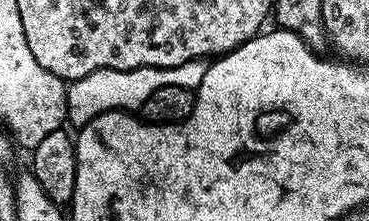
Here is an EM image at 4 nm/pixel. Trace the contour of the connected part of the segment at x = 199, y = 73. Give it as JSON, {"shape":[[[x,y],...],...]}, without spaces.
{"shape":[[[191,59],[182,65],[172,67],[142,66],[134,70],[95,70],[84,78],[73,80],[68,86],[67,111],[69,124],[81,128],[104,112],[127,110],[136,111],[156,89],[166,85],[195,90],[206,75],[209,62],[205,59]]]}

